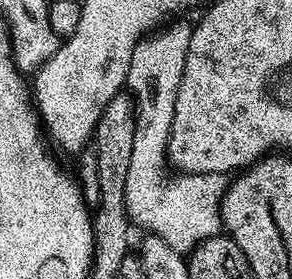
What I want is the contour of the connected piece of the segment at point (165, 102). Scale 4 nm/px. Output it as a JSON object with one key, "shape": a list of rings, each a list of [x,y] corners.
{"shape":[[[180,23],[177,27],[165,26],[163,29],[153,30],[138,40],[132,50],[128,62],[128,77],[126,87],[134,96],[136,105],[136,132],[134,133],[134,153],[130,153],[130,171],[126,173],[126,209],[129,220],[145,232],[162,237],[170,249],[179,255],[187,256],[204,239],[221,234],[220,202],[228,190],[229,180],[224,175],[186,175],[173,174],[173,179],[164,176],[164,167],[168,158],[168,138],[174,117],[174,101],[178,93],[178,85],[182,81],[182,73],[186,65],[186,53],[190,45],[192,27]]]}

